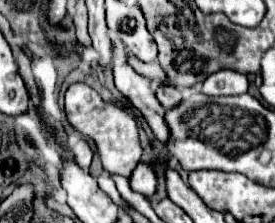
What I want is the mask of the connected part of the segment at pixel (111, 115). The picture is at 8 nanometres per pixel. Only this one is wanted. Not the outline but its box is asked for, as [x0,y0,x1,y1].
[66,83,142,179]

